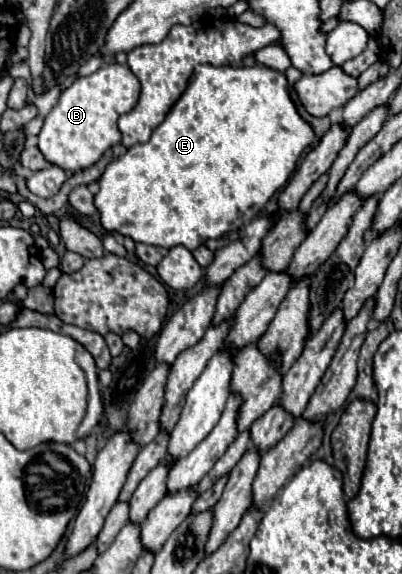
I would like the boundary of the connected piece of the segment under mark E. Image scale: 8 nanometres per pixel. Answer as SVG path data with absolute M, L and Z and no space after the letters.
M198 65L194 69L194 77L190 79L190 85L188 89L184 91L184 95L176 101L176 105L170 109L166 121L162 125L158 125L150 137L148 143L140 143L140 145L134 145L130 147L120 159L112 161L104 175L100 177L100 191L98 195L94 197L94 203L96 203L96 209L100 211L100 217L102 217L102 225L104 229L108 231L118 231L122 235L128 235L132 237L136 243L146 243L146 245L160 245L160 247L174 247L174 245L184 245L186 249L194 251L198 245L206 243L208 239L218 239L222 237L224 233L228 233L234 225L234 219L244 213L246 209L258 205L258 207L264 207L276 191L280 191L292 171L296 169L296 163L302 155L302 151L314 141L314 129L310 123L306 123L294 101L290 99L290 91L288 91L288 79L284 73L276 71L276 69L270 69L266 65L252 65L252 67L246 67L246 65L238 65L238 67L232 67L232 65L222 65L222 67L214 67L214 65Z

